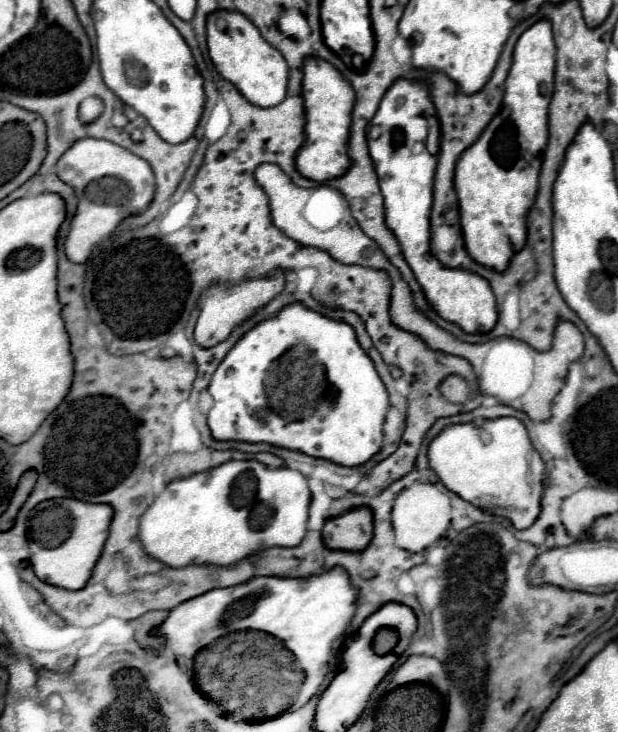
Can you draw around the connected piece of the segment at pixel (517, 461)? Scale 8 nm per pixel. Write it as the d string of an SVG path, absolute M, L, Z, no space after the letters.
M517 417L483 419L481 425L447 425L429 443L427 459L443 485L475 507L505 515L517 529L527 529L533 525L533 519L537 519L545 483L545 463L531 445L523 421Z

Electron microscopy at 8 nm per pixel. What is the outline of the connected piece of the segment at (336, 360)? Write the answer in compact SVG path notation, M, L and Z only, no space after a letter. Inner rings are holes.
M299 301L285 305L275 317L259 321L233 345L213 373L209 393L215 399L215 405L209 411L209 429L219 441L265 441L277 447L303 451L311 457L323 457L345 467L363 465L383 443L383 421L389 399L373 361L357 341L355 329L345 321L329 319ZM305 405L311 407L307 417Z

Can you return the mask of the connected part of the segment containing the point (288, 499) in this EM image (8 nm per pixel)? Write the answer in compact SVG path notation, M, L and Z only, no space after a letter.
M253 459L227 461L213 469L167 483L141 515L139 539L153 559L163 561L169 567L185 567L189 563L221 563L221 567L229 567L229 563L237 563L237 559L243 559L249 551L259 551L261 547L297 547L307 533L309 501L311 491L307 479L297 469L269 469Z

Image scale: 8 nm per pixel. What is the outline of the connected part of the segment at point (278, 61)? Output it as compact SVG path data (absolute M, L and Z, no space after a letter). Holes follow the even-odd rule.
M215 11L207 19L207 45L215 69L223 79L233 83L239 93L257 107L275 107L287 95L289 67L285 57L271 47L257 27L237 11ZM221 19L221 29L217 21Z

